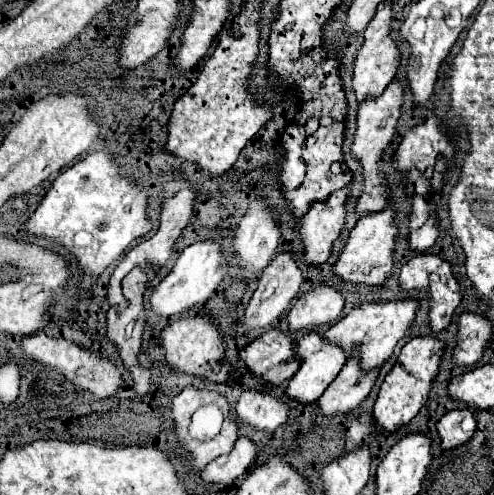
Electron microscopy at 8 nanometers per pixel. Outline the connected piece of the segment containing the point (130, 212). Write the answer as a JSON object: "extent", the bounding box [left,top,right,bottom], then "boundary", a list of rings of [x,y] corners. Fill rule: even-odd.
{"extent":[23,150,151,288],"boundary":[[[99,150],[55,178],[51,190],[23,224],[23,230],[37,238],[61,244],[65,254],[71,256],[83,272],[79,288],[91,288],[99,274],[119,260],[135,238],[141,238],[151,230],[145,206],[147,192],[119,174],[119,168],[111,162],[107,150]],[[75,188],[83,190],[75,192]]]}

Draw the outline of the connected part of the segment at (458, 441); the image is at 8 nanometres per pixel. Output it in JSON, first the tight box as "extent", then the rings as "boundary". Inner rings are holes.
{"extent":[435,408,475,450],"boundary":[[[467,408],[451,410],[435,424],[437,434],[441,438],[441,448],[451,450],[455,446],[465,444],[475,432],[475,414]]]}

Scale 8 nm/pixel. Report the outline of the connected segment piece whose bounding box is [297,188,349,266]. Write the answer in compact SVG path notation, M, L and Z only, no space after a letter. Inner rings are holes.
M341 188L325 202L313 202L309 212L299 220L297 234L303 242L303 258L309 266L321 264L329 258L331 246L343 230L347 194L349 188Z

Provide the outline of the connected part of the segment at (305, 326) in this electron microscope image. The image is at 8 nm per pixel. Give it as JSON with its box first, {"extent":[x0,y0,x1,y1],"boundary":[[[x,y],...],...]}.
{"extent":[287,286,343,332],"boundary":[[[317,286],[301,296],[287,314],[291,332],[311,332],[323,324],[331,324],[343,310],[343,296],[331,286]]]}

